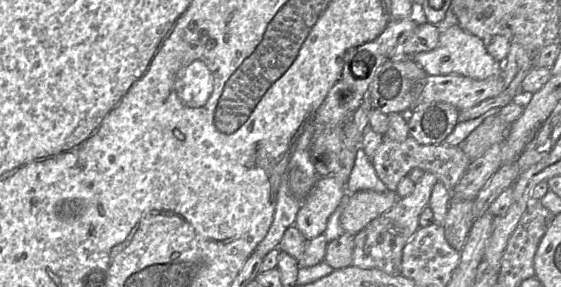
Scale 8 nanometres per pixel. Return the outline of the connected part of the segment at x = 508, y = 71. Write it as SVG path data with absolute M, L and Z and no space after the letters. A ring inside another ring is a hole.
M511 43L509 53L502 64L504 89L499 95L488 98L476 106L459 110L458 123L477 118L491 108L502 108L514 100L525 98L521 84L532 67L533 59L528 56L525 48L518 43Z

